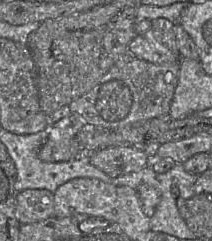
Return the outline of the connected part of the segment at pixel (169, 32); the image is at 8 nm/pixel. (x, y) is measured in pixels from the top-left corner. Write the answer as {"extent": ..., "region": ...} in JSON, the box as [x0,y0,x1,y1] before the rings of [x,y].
{"extent":[128,18,179,64],"region":[[[165,18],[153,20],[146,32],[137,34],[132,39],[128,52],[153,64],[179,62],[174,23]]]}

